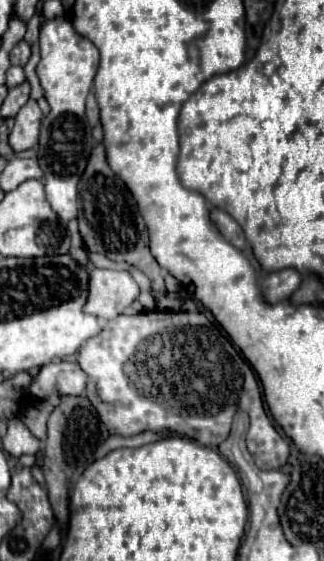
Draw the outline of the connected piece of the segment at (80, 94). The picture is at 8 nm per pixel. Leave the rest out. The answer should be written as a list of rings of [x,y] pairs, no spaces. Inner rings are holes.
[[[64,16],[52,18],[40,26],[40,62],[36,74],[44,88],[44,96],[50,104],[50,114],[42,122],[38,162],[44,170],[46,198],[52,210],[58,214],[61,223],[67,223],[78,216],[78,192],[76,184],[86,168],[90,150],[94,146],[88,120],[84,114],[86,96],[92,88],[92,80],[98,70],[98,50],[96,46],[80,36],[72,22]],[[64,194],[64,196],[56,196]]]

